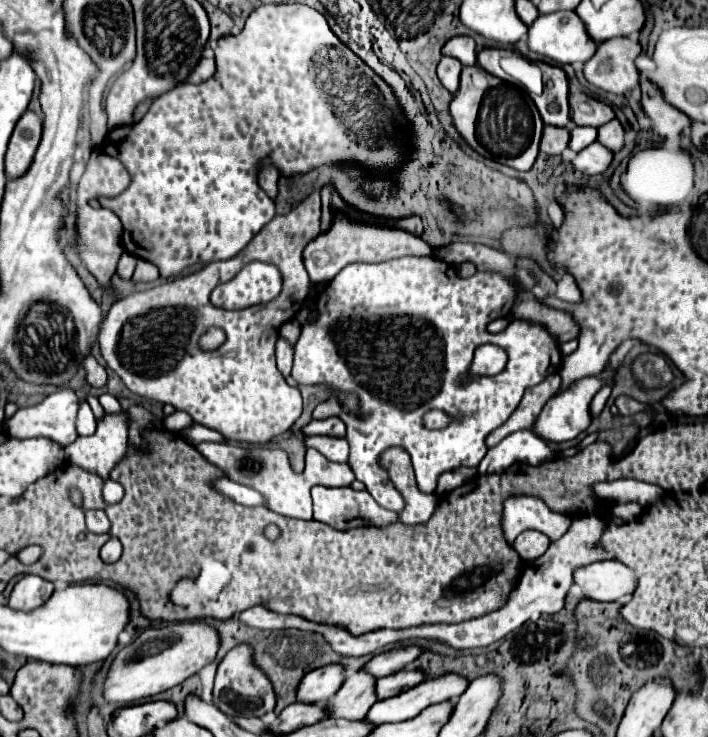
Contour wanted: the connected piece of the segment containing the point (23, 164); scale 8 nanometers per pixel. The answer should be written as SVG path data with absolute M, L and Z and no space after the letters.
M25 112L13 130L13 136L9 140L9 148L5 154L7 178L19 178L29 170L35 158L35 150L41 142L41 132L43 132L41 118L33 112Z

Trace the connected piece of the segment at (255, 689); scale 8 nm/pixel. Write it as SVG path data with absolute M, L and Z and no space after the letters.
M237 646L229 650L229 654L221 660L215 676L213 704L227 716L259 716L261 718L267 712L273 712L275 708L273 688L261 670L255 672L249 646Z

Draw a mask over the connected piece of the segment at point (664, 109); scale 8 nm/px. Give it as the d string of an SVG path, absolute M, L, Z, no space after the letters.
M645 78L641 80L641 90L643 90L641 98L643 112L651 118L657 136L661 136L663 140L675 140L677 136L681 136L685 128L691 126L691 120L683 112L667 104L663 96L657 92L657 88Z

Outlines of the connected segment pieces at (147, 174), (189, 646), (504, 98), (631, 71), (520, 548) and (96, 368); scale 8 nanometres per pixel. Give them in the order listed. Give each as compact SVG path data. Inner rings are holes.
M269 4L269 6L259 6L257 10L251 12L251 16L245 22L245 28L237 36L223 36L217 42L215 48L215 60L217 60L217 72L213 78L201 84L185 84L181 88L173 88L173 92L167 92L161 96L161 100L155 100L149 108L149 112L135 124L125 126L125 128L115 128L113 132L107 134L101 150L109 156L117 156L127 172L131 174L131 184L125 192L121 192L115 198L99 198L101 206L113 208L117 212L119 220L123 222L123 248L131 252L133 256L139 256L143 260L153 262L161 276L175 276L183 268L191 264L209 264L215 260L231 260L235 258L259 232L267 222L270 222L276 215L274 202L257 186L257 166L263 158L271 156L273 164L283 172L309 172L313 168L319 168L321 164L335 164L343 160L357 160L361 164L369 164L373 172L381 172L383 168L397 168L405 160L405 148L399 144L399 136L405 136L407 132L403 130L403 118L399 114L399 104L389 92L389 86L377 78L367 64L363 64L337 36L333 36L331 28L327 26L327 20L323 14L309 6L301 4Z
M177 622L165 628L147 628L133 640L133 644L119 650L113 658L103 682L103 698L109 704L133 704L135 700L169 690L213 662L217 648L217 632L201 622Z
M465 66L461 72L459 92L451 100L449 112L453 126L477 154L515 170L531 170L539 152L543 120L523 88L489 76L479 66ZM477 76L479 84L475 84Z
M629 38L605 40L605 44L599 44L591 60L585 62L583 74L589 84L605 92L627 94L639 84L639 72L635 68L635 58L639 56L639 52L641 52L641 46L637 42L631 42ZM605 58L613 60L613 72L599 74L597 66Z
M525 530L517 536L517 552L523 556L523 560L537 560L547 552L549 546L549 536L539 530Z
M91 353L83 359L82 367L86 369L86 380L90 386L100 388L106 385L108 379L107 371Z

